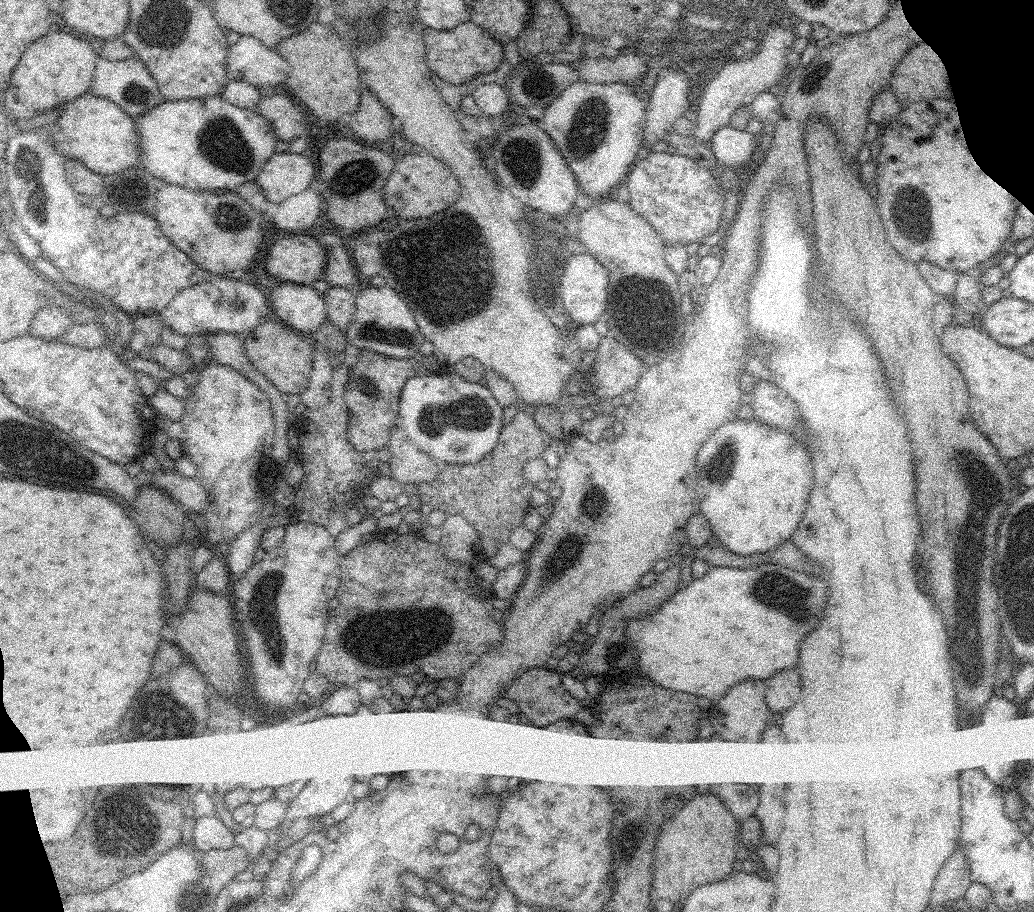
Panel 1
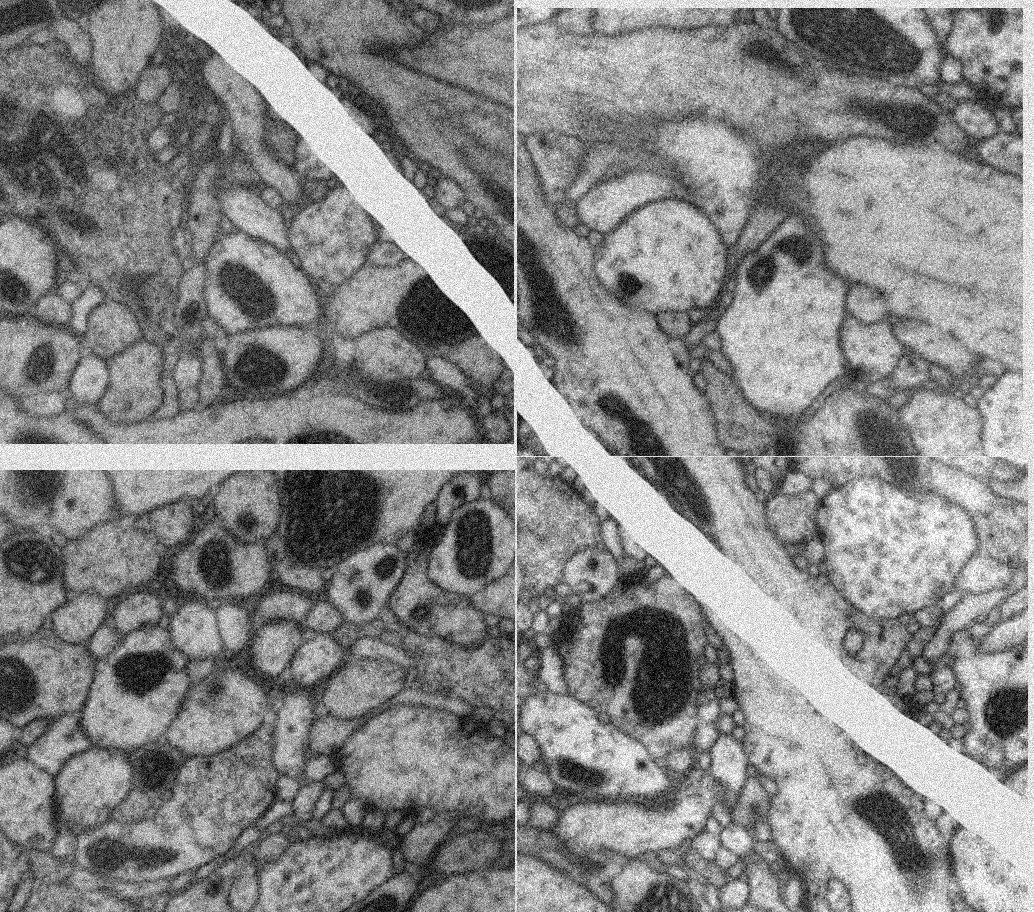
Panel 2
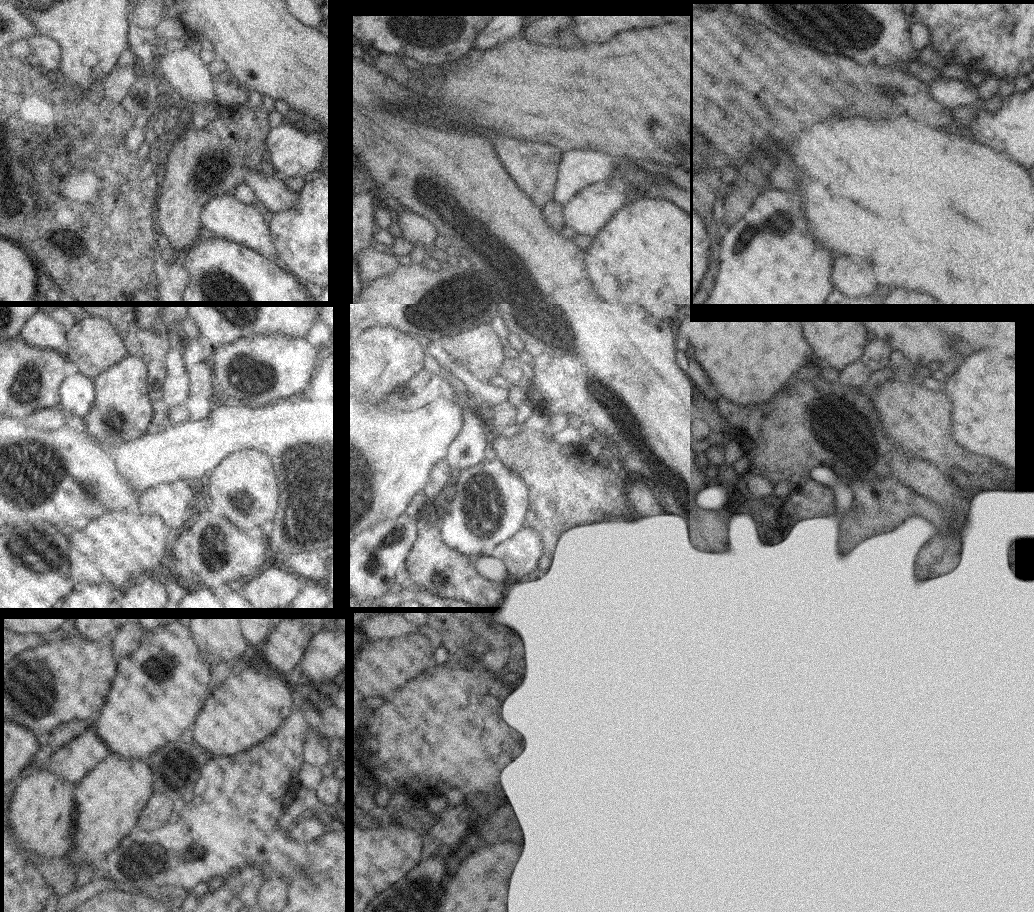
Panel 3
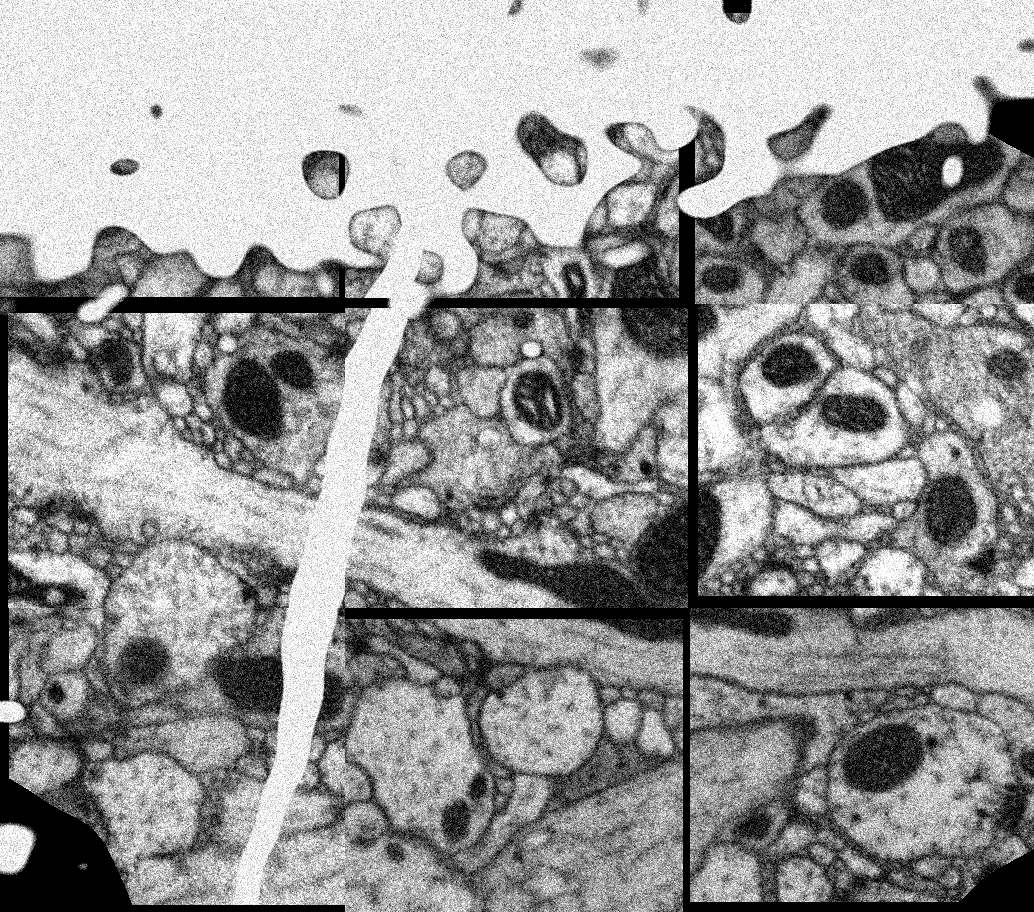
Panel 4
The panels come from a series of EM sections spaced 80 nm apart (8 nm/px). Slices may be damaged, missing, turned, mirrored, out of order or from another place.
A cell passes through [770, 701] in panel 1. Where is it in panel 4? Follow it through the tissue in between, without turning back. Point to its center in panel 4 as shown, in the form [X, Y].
[364, 821]

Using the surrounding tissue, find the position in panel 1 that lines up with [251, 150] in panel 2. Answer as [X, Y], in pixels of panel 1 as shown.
[723, 93]

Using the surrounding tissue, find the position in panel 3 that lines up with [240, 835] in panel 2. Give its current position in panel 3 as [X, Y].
[266, 828]

